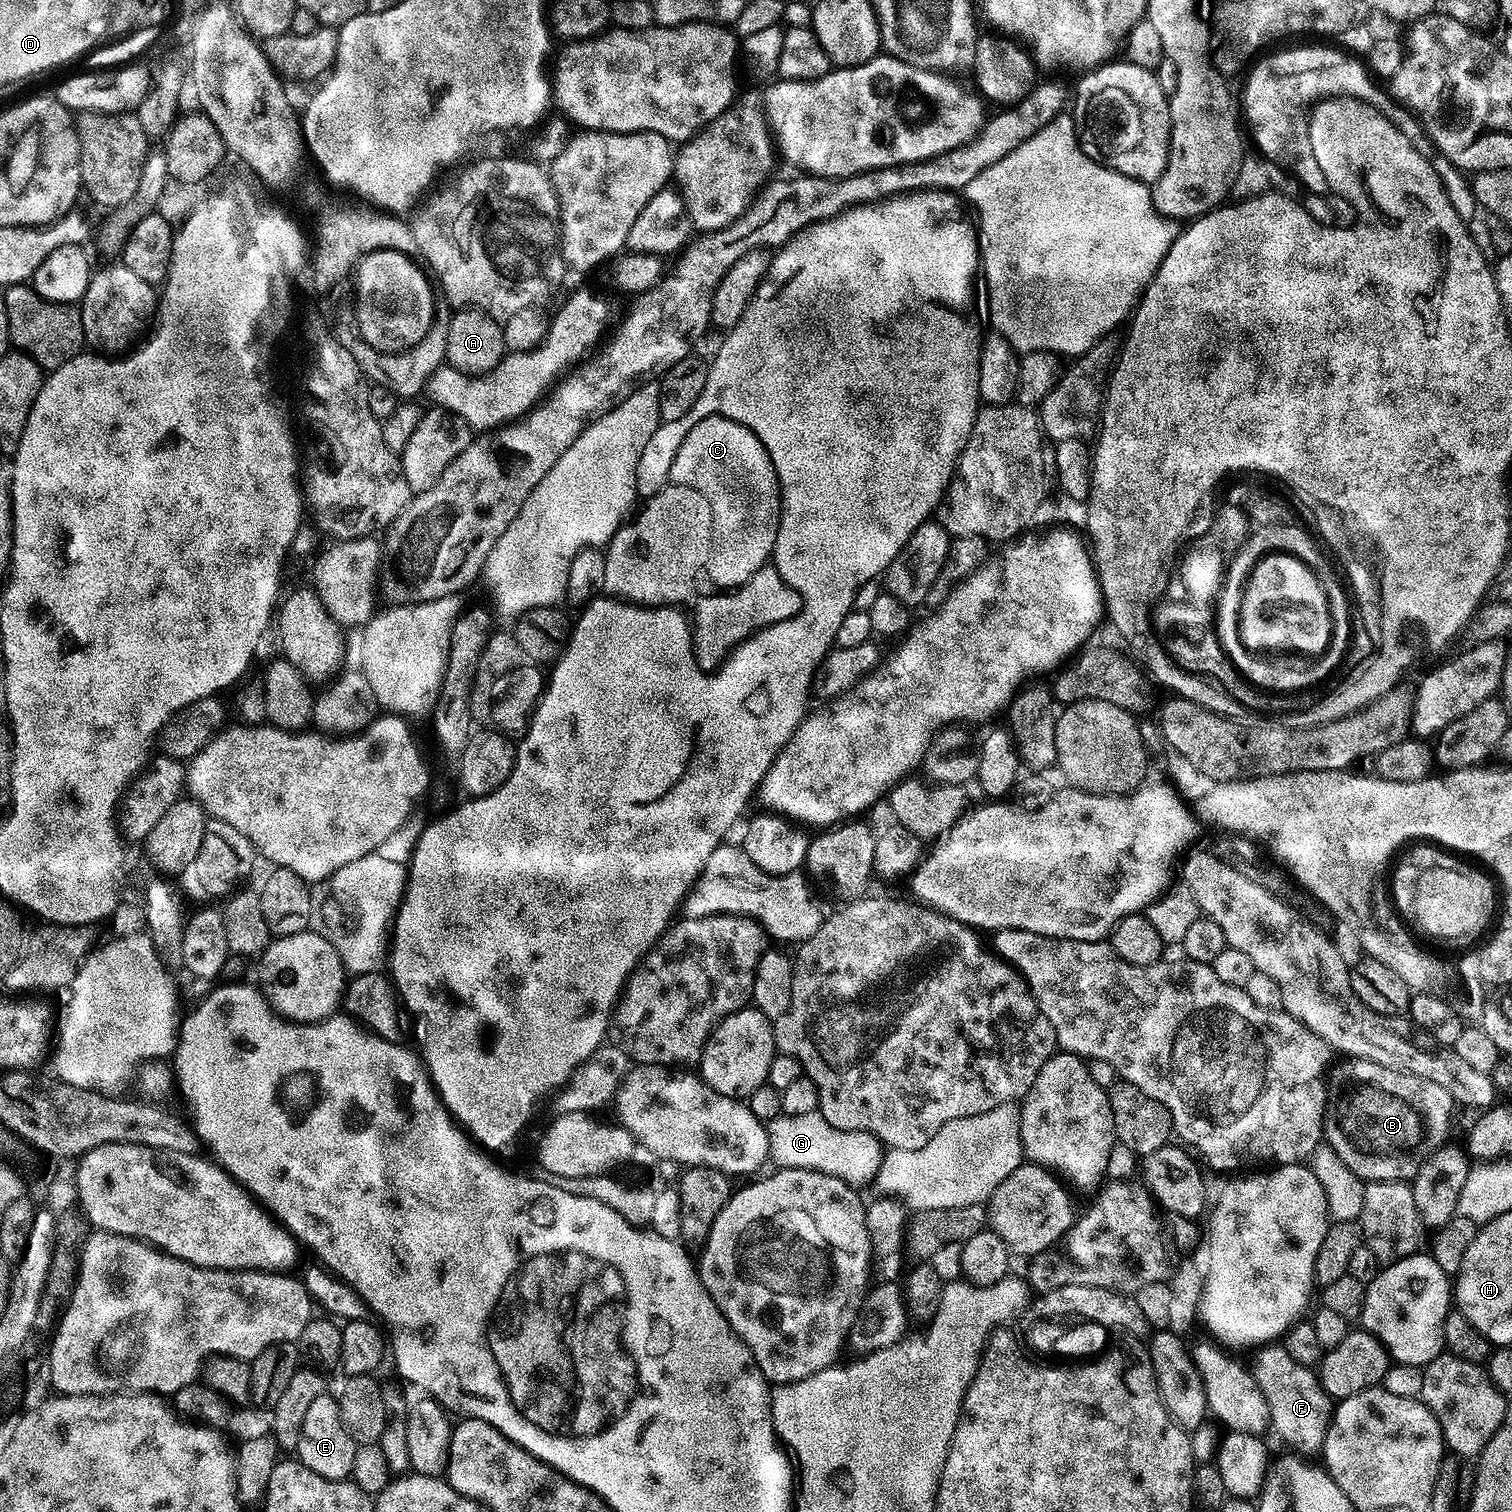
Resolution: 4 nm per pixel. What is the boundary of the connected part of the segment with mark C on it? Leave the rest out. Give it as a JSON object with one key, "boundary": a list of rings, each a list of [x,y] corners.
{"boundary":[[[723,419],[704,420],[688,440],[686,448],[680,448],[680,456],[674,458],[676,468],[670,468],[669,481],[693,488],[704,496],[712,515],[712,541],[720,540],[720,583],[734,584],[745,581],[748,573],[759,567],[771,548],[776,529],[777,491],[775,477],[764,449],[748,432]]]}

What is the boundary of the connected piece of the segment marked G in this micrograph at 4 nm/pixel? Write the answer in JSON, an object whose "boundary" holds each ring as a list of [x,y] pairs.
{"boundary":[[[819,1111],[797,1116],[780,1115],[767,1121],[768,1155],[777,1169],[804,1168],[806,1171],[821,1172],[853,1186],[871,1185],[876,1179],[885,1149],[880,1139],[869,1132],[838,1130],[822,1118]]]}

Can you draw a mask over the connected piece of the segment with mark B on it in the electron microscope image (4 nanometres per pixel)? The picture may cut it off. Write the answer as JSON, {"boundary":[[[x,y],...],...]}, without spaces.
{"boundary":[[[1344,1058],[1341,1061],[1341,1064],[1337,1068],[1335,1065],[1331,1069],[1330,1075],[1326,1080],[1328,1086],[1328,1103],[1324,1110],[1323,1139],[1338,1154],[1338,1158],[1342,1158],[1342,1162],[1346,1162],[1346,1166],[1350,1166],[1350,1170],[1354,1170],[1354,1174],[1358,1174],[1361,1180],[1365,1182],[1385,1180],[1411,1181],[1412,1177],[1418,1174],[1418,1170],[1422,1166],[1424,1159],[1432,1155],[1437,1148],[1441,1147],[1447,1141],[1444,1139],[1448,1136],[1448,1127],[1452,1124],[1452,1108],[1454,1109],[1452,1093],[1447,1092],[1442,1086],[1437,1086],[1434,1082],[1426,1082],[1426,1078],[1402,1074],[1398,1070],[1390,1070],[1386,1066],[1378,1066],[1378,1062],[1354,1060],[1351,1058]]]}

